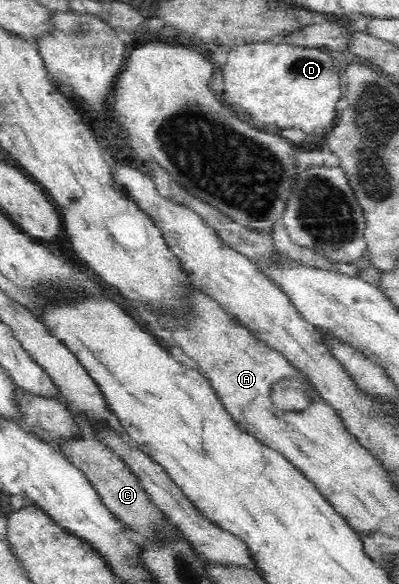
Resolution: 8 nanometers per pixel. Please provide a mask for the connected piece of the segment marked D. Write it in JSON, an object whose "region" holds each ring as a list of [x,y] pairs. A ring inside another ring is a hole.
{"region":[[[270,42],[253,43],[253,44],[241,44],[240,46],[233,46],[227,57],[227,62],[222,66],[223,81],[225,87],[225,94],[232,97],[232,103],[240,105],[244,111],[248,111],[252,115],[252,119],[260,121],[264,125],[278,125],[282,129],[274,129],[275,131],[282,131],[283,129],[294,128],[305,131],[306,133],[316,133],[322,131],[327,127],[334,125],[339,113],[337,111],[337,103],[340,101],[342,94],[342,87],[340,87],[340,73],[334,71],[334,60],[329,50],[321,48],[309,48],[302,46],[293,46],[290,44],[280,44]]]}

